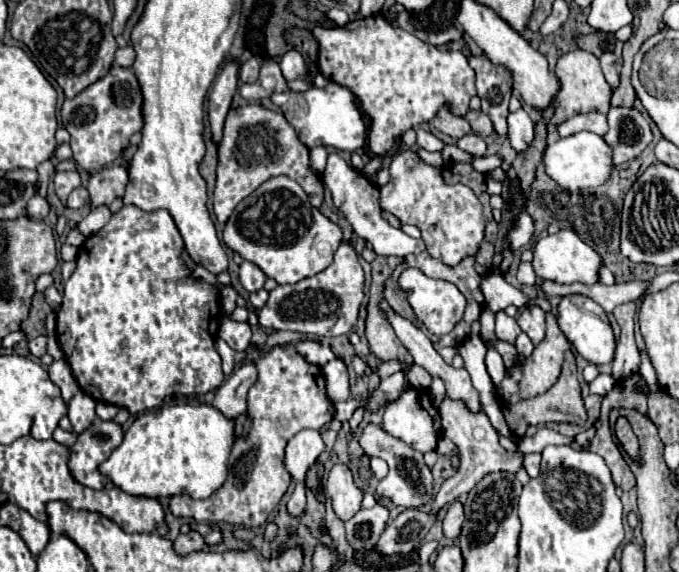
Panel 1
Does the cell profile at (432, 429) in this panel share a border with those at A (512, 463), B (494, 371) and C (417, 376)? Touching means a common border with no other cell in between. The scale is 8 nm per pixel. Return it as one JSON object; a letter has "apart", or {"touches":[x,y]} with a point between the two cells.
{"A":{"touches":[440,420]},"B":"apart","C":{"touches":[418,388]}}

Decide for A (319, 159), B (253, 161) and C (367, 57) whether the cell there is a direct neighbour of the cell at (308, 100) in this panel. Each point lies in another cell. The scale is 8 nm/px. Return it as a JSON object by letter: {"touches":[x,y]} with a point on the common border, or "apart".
{"A":{"touches":[320,145]},"B":{"touches":[294,129]},"C":{"touches":[357,104]}}

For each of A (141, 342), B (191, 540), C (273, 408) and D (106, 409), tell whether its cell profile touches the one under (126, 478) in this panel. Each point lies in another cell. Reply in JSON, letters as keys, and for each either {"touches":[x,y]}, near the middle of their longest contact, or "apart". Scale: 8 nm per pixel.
{"A":{"touches":[152,408]},"B":"apart","C":{"touches":[218,488]},"D":"apart"}

